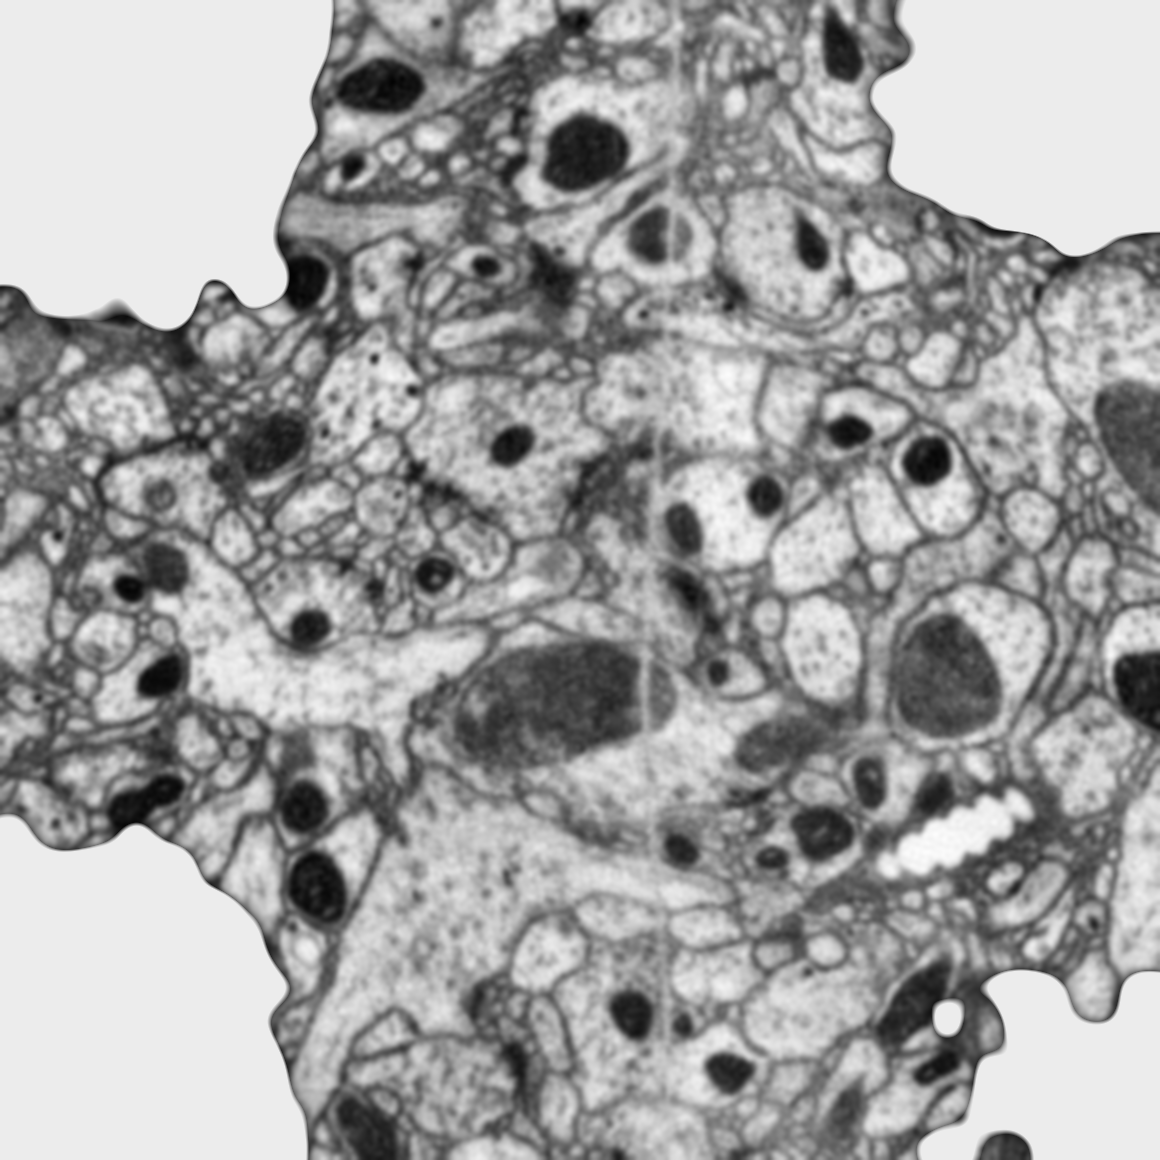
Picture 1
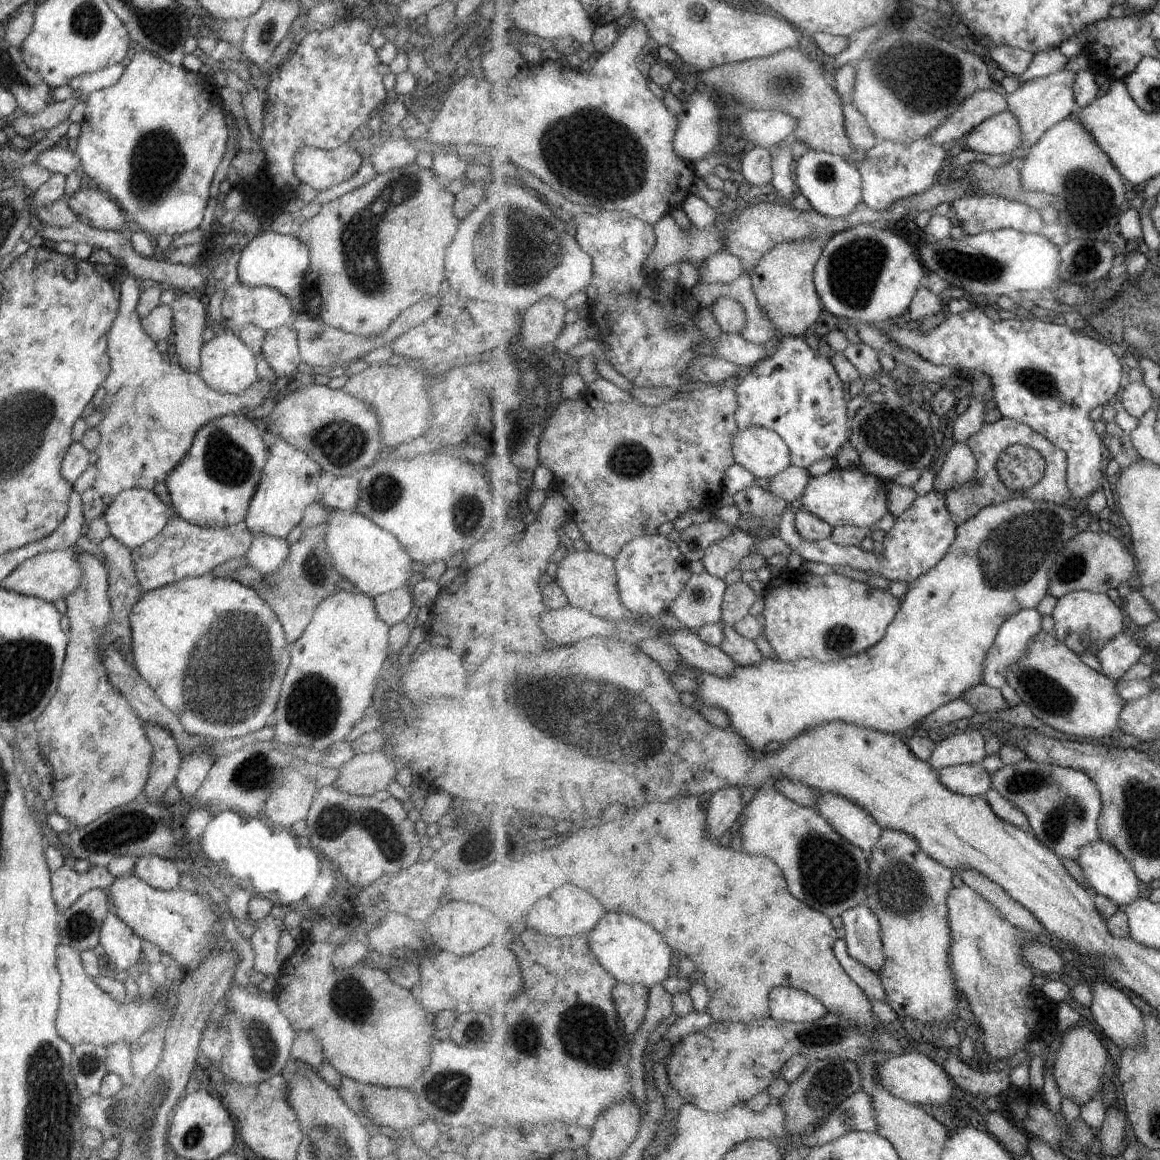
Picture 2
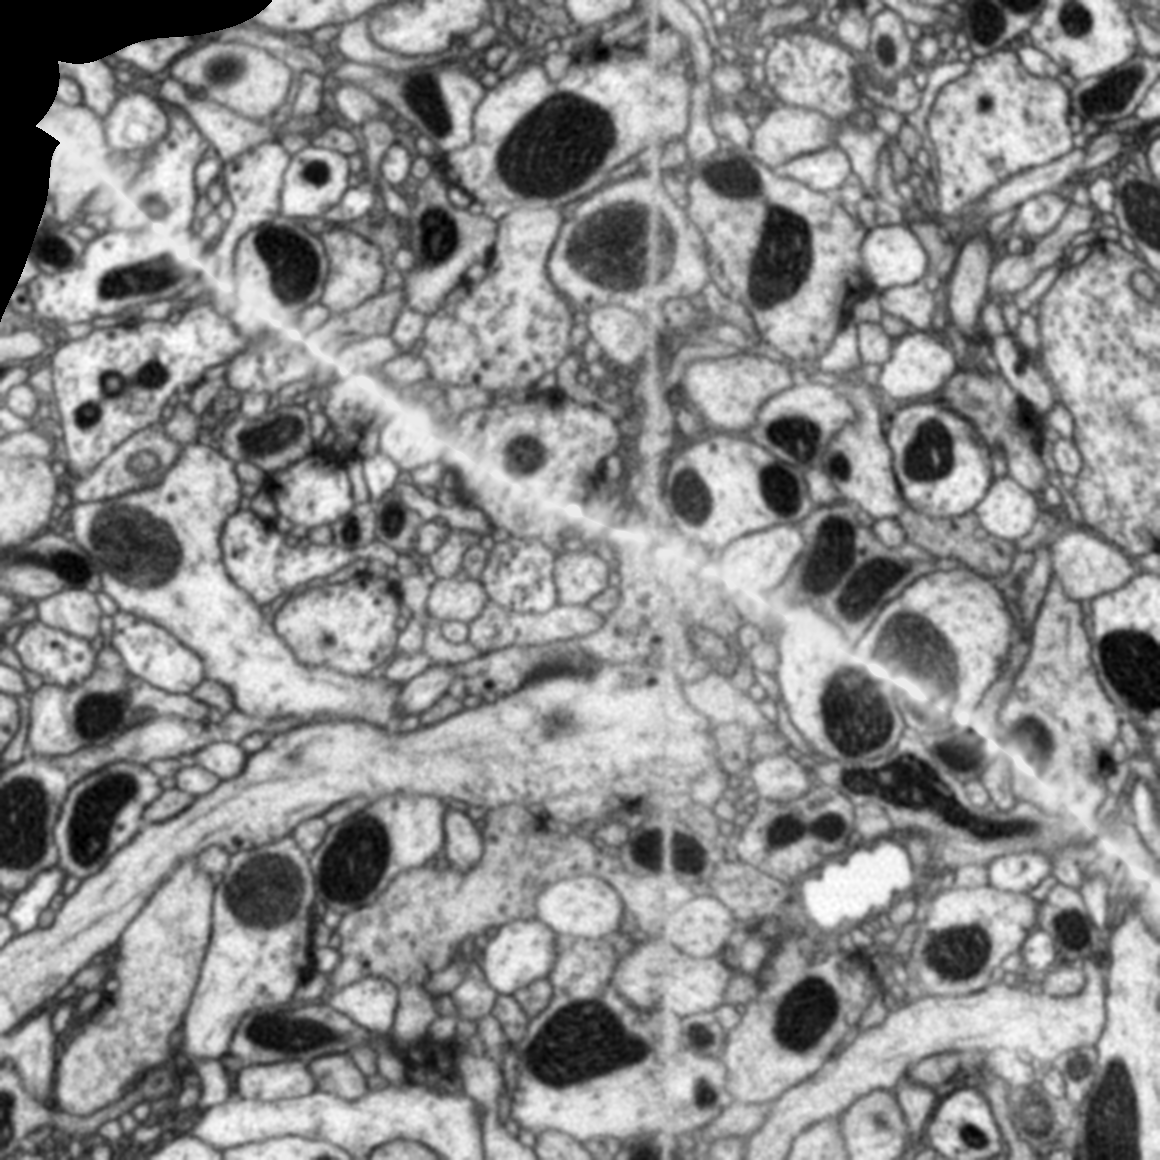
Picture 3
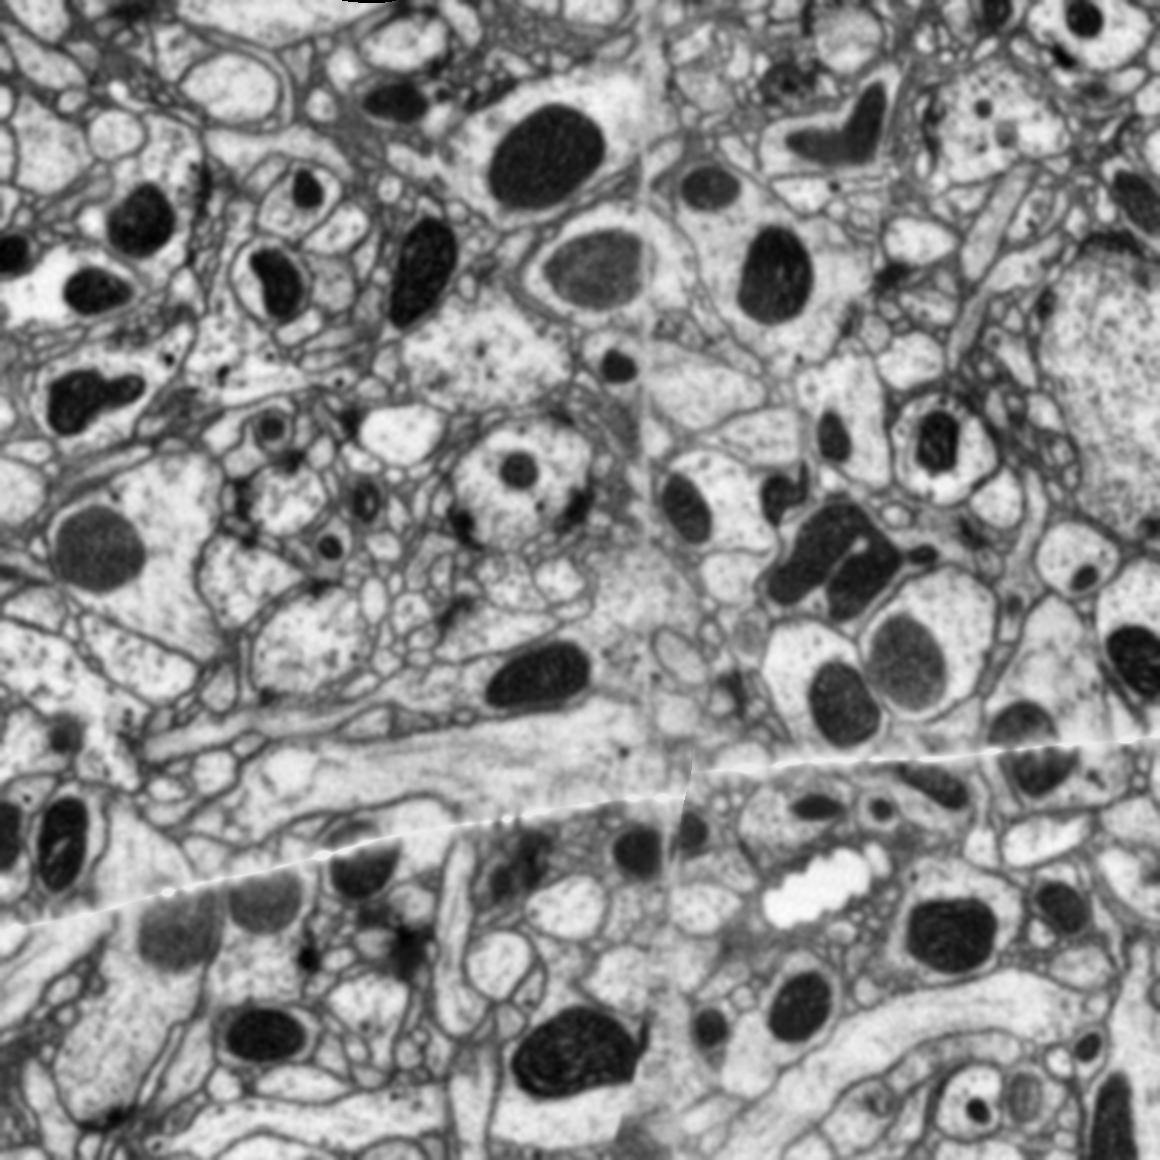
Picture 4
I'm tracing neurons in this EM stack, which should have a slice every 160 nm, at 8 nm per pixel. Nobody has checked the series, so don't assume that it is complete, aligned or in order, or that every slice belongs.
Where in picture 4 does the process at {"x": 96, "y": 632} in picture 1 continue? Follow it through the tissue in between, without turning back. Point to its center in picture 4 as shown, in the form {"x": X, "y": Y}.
{"x": 40, "y": 607}

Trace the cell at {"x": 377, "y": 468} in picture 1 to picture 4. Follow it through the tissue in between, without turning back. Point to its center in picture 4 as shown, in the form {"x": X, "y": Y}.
{"x": 401, "y": 436}

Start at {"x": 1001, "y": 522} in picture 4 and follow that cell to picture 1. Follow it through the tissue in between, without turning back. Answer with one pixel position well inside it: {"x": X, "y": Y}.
{"x": 1033, "y": 518}

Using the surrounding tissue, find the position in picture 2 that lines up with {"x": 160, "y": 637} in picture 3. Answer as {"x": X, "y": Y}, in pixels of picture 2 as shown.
{"x": 1006, "y": 633}

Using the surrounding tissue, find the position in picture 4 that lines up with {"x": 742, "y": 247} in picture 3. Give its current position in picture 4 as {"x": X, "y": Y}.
{"x": 735, "y": 265}

